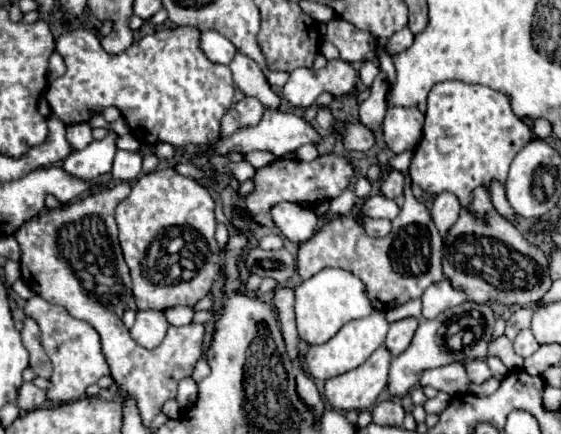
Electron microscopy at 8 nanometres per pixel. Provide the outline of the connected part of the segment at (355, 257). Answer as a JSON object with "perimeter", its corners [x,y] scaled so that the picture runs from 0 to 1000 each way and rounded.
{"perimeter":[[[727,392],[715,401],[722,412],[718,442],[722,475],[701,507],[697,535],[686,548],[661,548],[651,539],[647,521],[640,521],[626,498],[597,498],[583,507],[572,521],[572,530],[558,539],[558,548],[533,567],[529,631],[540,645],[551,645],[576,618],[611,618],[633,631],[651,654],[654,687],[676,719],[740,691],[754,677],[761,659],[790,645],[786,627],[790,548],[758,470],[736,456],[734,417]]]}

